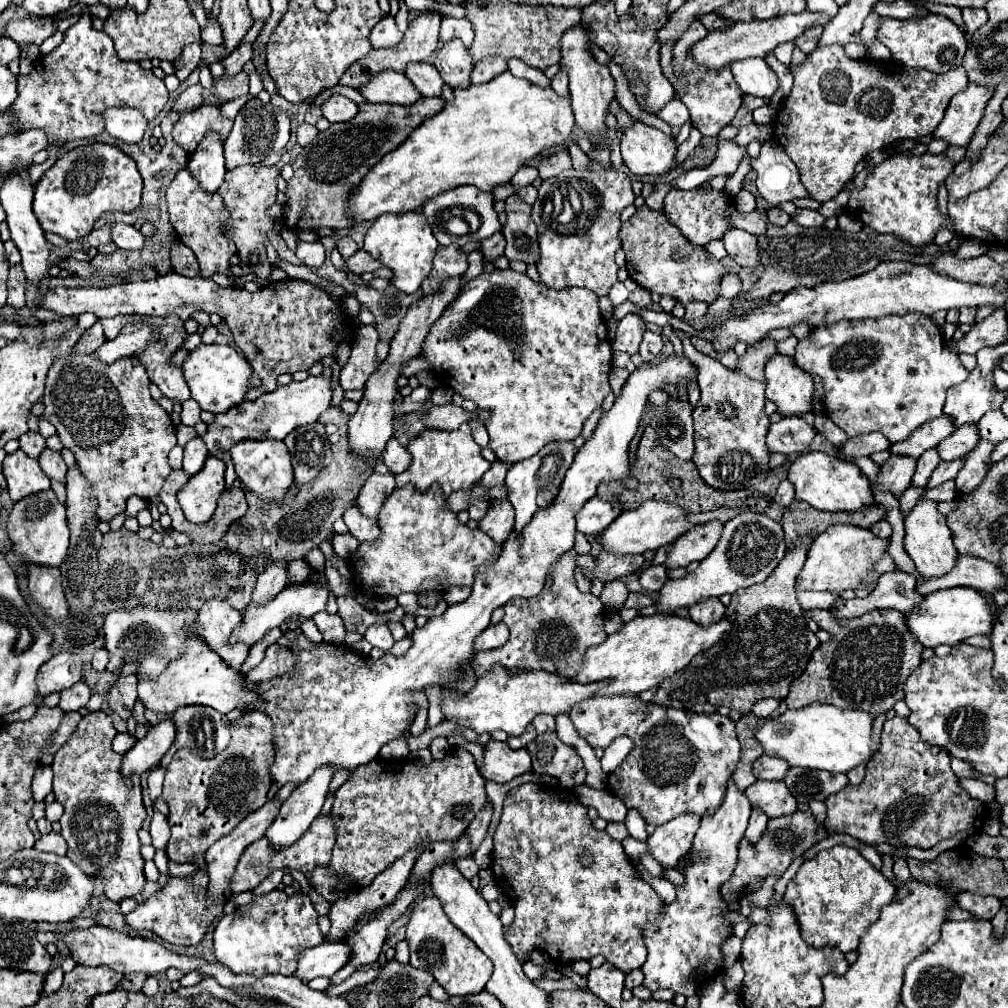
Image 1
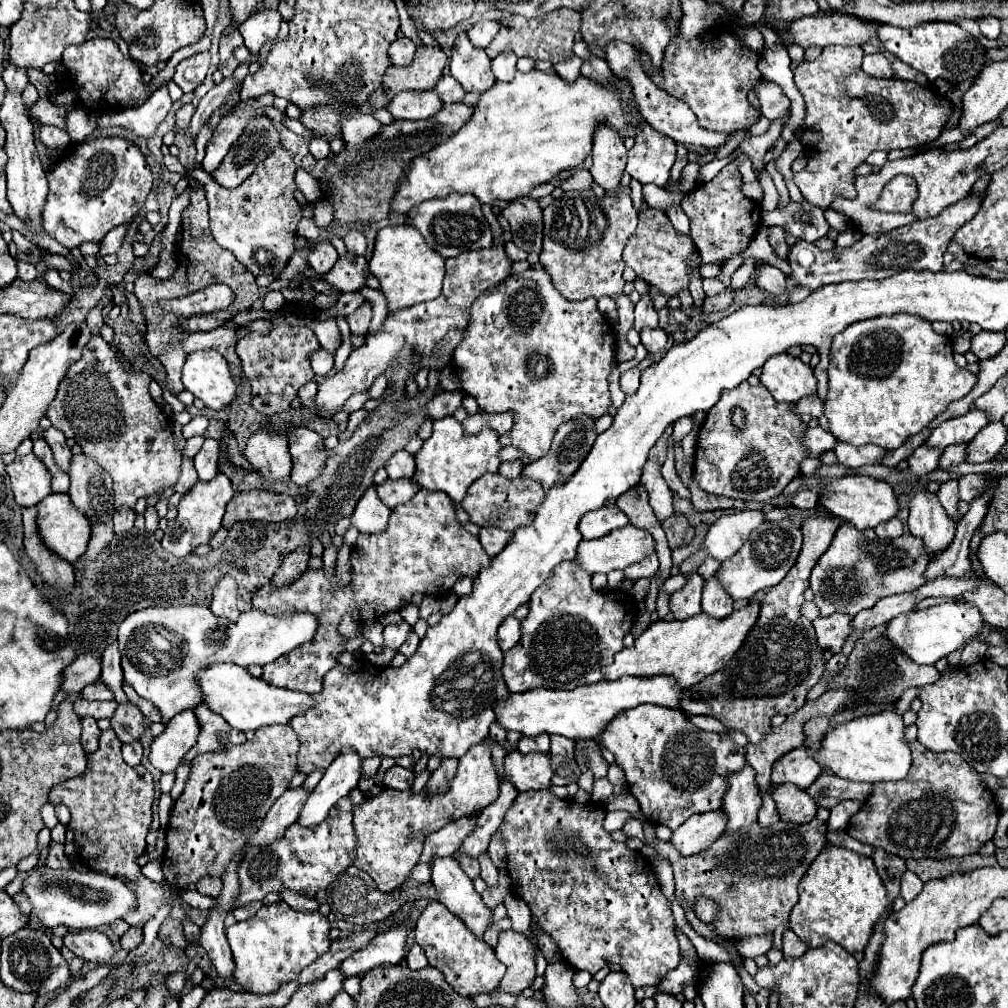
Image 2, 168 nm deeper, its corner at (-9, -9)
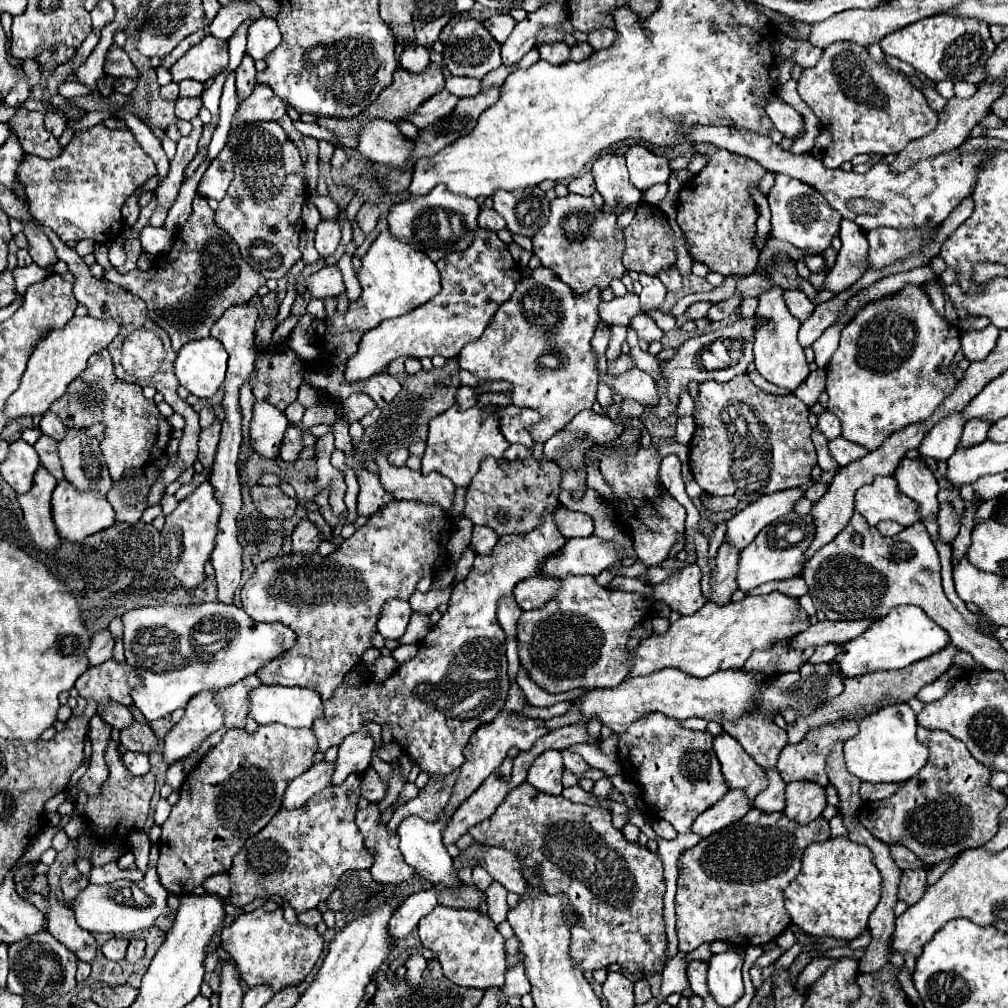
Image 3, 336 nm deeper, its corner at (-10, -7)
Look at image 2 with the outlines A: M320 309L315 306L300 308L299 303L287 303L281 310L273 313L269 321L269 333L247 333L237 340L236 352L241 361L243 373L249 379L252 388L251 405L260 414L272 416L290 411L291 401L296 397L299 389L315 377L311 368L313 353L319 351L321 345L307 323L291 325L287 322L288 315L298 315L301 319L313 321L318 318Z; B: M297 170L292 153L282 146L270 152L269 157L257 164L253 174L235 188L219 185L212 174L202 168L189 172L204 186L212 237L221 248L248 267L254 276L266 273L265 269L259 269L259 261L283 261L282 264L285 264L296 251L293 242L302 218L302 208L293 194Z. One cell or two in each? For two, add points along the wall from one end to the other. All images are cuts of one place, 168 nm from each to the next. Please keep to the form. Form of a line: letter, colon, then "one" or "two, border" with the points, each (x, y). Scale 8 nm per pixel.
A: one
B: one

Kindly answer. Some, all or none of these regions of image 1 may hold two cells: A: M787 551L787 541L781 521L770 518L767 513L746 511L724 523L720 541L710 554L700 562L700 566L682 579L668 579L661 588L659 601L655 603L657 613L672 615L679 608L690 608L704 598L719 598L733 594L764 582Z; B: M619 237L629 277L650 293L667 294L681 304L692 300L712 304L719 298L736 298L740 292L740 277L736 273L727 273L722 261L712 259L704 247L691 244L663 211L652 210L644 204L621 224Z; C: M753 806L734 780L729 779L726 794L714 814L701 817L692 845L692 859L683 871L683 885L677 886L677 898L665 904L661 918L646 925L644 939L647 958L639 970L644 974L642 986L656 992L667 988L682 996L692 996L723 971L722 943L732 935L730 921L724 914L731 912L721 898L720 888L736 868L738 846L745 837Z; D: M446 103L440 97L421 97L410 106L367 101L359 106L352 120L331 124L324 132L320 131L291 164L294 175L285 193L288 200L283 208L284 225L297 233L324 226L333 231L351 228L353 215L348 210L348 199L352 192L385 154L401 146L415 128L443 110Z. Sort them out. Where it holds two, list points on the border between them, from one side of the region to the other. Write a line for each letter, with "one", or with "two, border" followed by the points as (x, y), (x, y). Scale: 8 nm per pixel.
A: one
B: two, border (727, 273), (719, 280), (715, 289), (718, 298)
C: one
D: one

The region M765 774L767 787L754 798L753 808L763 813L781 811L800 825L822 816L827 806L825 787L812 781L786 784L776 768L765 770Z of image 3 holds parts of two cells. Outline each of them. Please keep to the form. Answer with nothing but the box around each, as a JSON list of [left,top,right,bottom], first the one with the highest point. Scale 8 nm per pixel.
[[752,768,786,813],[783,781,827,825]]

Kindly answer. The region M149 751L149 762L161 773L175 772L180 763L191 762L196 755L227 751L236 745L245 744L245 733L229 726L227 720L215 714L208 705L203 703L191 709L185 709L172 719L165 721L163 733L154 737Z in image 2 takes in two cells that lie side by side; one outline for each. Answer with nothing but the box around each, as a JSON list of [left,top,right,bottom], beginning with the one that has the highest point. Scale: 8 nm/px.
[[182,705,245,762],[149,709,199,773]]

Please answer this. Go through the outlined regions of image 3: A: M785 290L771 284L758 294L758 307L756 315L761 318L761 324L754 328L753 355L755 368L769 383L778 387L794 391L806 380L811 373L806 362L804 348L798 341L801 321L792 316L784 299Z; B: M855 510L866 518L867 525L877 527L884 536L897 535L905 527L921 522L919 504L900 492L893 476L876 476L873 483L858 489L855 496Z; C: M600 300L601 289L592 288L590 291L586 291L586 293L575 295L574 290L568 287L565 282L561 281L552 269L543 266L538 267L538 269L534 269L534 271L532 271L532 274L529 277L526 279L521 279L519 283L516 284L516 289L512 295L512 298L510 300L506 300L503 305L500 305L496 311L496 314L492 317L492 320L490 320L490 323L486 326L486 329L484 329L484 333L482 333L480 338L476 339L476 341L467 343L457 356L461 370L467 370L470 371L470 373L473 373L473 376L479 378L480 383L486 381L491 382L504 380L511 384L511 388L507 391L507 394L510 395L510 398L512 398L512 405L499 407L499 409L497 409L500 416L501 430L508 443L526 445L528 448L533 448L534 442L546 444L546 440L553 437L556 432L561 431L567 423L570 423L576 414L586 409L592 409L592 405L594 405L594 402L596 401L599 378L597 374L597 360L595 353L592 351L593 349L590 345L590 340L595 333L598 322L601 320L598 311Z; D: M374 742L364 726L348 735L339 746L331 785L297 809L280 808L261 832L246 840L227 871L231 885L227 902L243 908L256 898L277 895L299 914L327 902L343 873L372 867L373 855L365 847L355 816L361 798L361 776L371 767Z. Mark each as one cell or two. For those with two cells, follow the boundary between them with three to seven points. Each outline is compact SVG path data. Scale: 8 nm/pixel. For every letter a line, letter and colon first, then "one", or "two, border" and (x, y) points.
A: one
B: two, border (874, 526), (884, 519), (889, 519), (904, 527)
C: two, border (512, 404), (533, 408), (540, 415), (540, 419), (529, 428), (533, 442)
D: two, border (361, 775), (359, 773), (351, 773), (341, 783), (331, 784)

